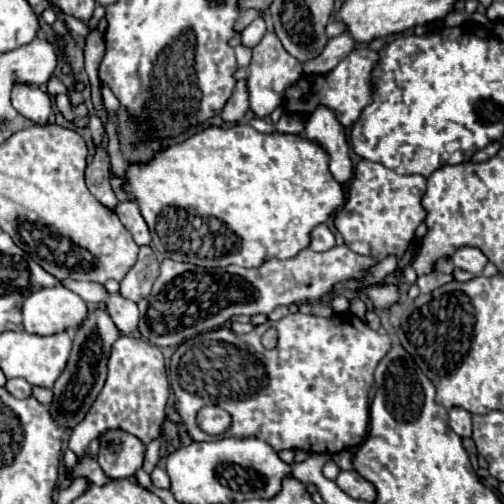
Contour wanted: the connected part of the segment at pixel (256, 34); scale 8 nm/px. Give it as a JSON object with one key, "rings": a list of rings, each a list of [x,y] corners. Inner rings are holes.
{"rings":[[[259,17],[259,19],[255,19],[249,27],[243,29],[243,33],[241,33],[241,43],[247,45],[247,47],[255,47],[255,45],[261,41],[263,33],[265,33],[265,21]]]}

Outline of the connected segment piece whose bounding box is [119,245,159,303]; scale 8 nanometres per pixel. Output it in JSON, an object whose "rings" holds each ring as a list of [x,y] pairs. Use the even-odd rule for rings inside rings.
{"rings":[[[143,245],[139,251],[137,263],[121,281],[119,293],[129,301],[135,301],[135,303],[141,301],[143,297],[149,295],[151,285],[157,279],[157,273],[159,273],[159,261],[155,257],[155,251],[147,245]]]}

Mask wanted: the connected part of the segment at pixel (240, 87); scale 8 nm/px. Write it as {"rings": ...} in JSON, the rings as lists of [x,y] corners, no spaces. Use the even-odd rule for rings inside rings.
{"rings":[[[237,81],[237,87],[235,87],[233,95],[229,97],[227,105],[223,107],[223,113],[221,113],[223,121],[227,121],[227,123],[239,123],[239,121],[245,117],[247,109],[249,109],[247,97],[249,97],[249,95],[247,95],[245,81]]]}

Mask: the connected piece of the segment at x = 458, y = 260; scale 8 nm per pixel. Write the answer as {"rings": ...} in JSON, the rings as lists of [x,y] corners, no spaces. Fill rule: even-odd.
{"rings":[[[461,247],[455,251],[455,255],[451,259],[453,259],[455,267],[469,271],[473,275],[479,275],[483,271],[483,267],[487,265],[487,257],[477,247]]]}

